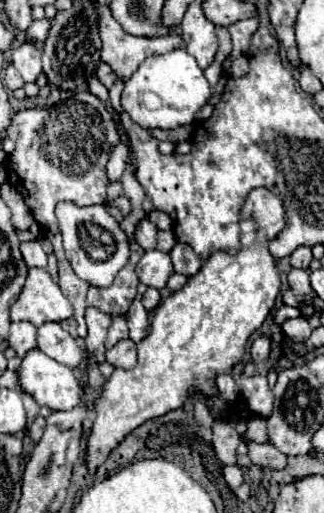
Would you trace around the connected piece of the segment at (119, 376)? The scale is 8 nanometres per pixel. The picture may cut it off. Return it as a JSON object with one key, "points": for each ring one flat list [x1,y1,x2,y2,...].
{"points":[[264,187,250,191,240,211,240,229,242,229,240,241,244,249,240,249,236,255,214,253,208,259,208,263,204,263,202,269,196,275,192,275,180,291,174,291,158,305,150,333,136,345,138,365,128,371,114,369,110,379,104,383,100,397,94,399,96,419,86,437,86,467,90,473,94,473,106,461,108,453,116,445,120,445,126,439,126,435,130,435,142,423,182,407,192,391,200,391,206,397,218,395,214,383,216,375,232,373,232,367,242,361,248,337,256,331,256,327,264,323,266,315,274,307,274,301,280,293,282,283,276,271,276,261,268,251,268,241,274,239,284,229,282,219,284,219,284,207,274,193,270,193]]}

